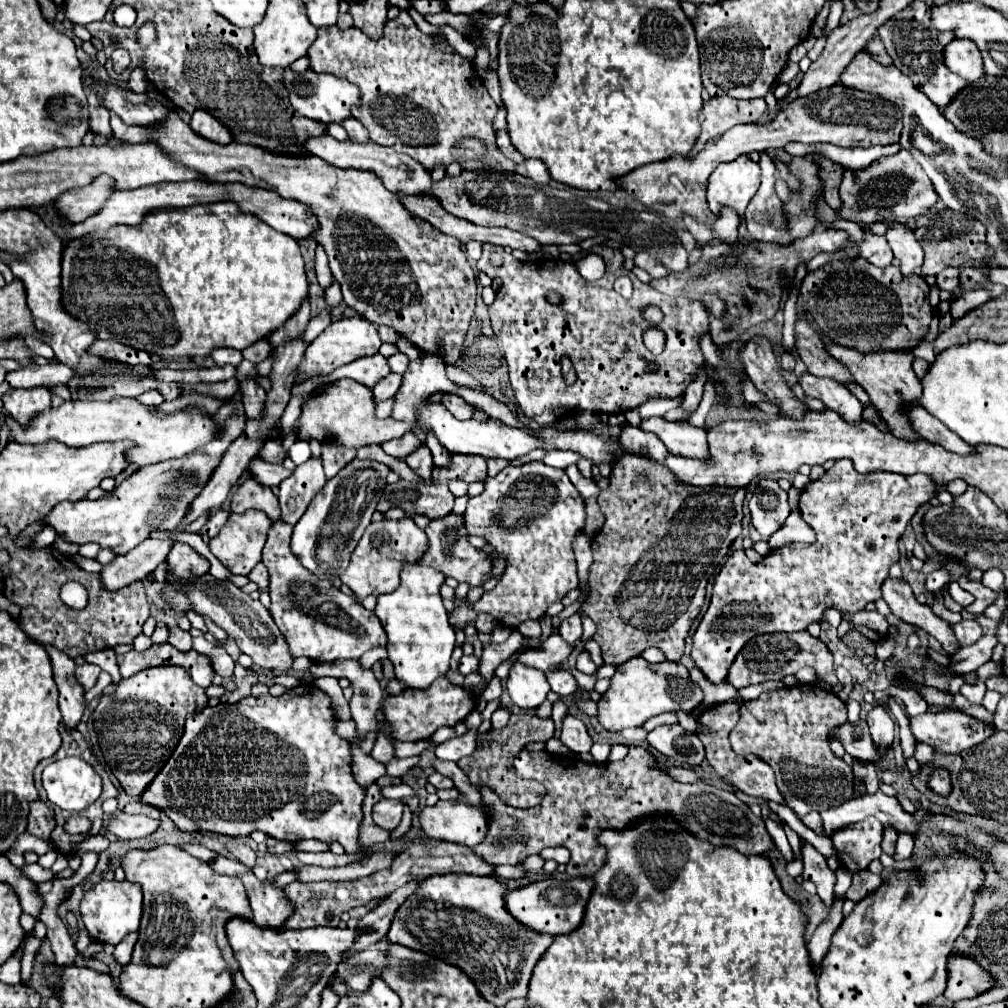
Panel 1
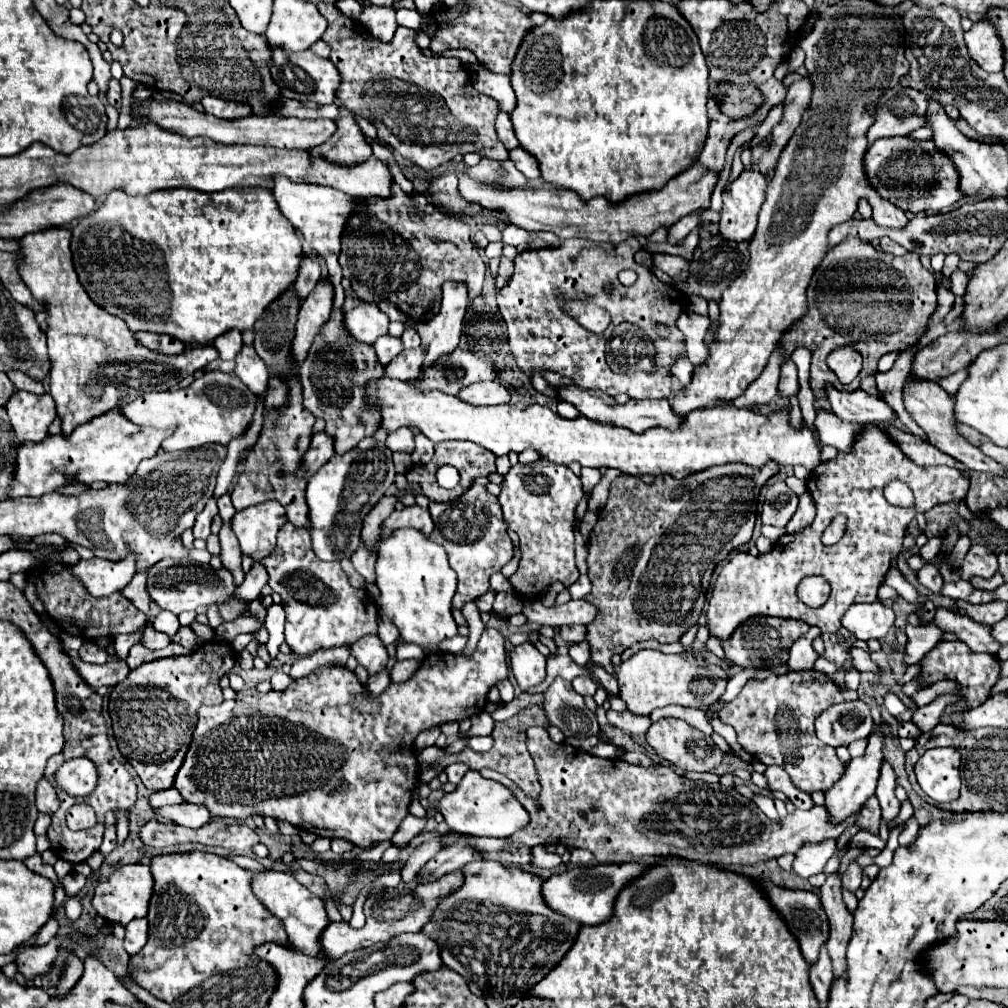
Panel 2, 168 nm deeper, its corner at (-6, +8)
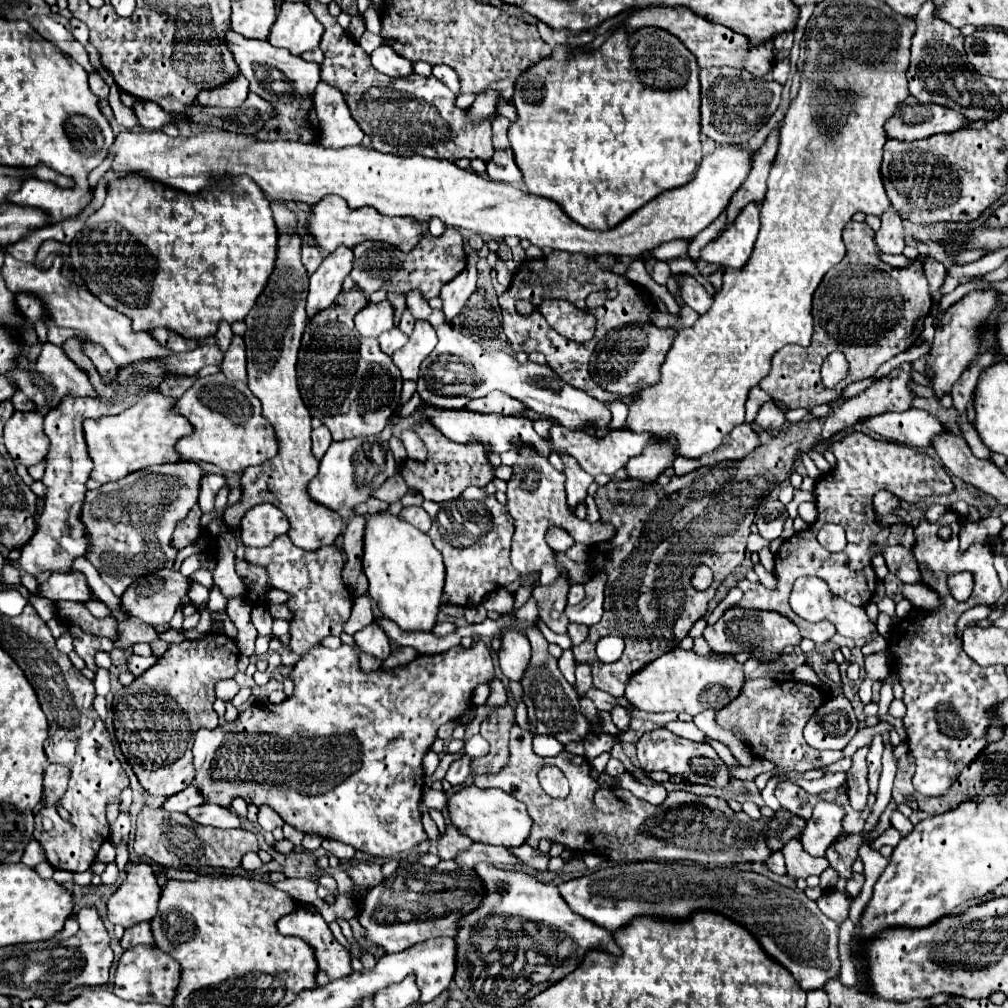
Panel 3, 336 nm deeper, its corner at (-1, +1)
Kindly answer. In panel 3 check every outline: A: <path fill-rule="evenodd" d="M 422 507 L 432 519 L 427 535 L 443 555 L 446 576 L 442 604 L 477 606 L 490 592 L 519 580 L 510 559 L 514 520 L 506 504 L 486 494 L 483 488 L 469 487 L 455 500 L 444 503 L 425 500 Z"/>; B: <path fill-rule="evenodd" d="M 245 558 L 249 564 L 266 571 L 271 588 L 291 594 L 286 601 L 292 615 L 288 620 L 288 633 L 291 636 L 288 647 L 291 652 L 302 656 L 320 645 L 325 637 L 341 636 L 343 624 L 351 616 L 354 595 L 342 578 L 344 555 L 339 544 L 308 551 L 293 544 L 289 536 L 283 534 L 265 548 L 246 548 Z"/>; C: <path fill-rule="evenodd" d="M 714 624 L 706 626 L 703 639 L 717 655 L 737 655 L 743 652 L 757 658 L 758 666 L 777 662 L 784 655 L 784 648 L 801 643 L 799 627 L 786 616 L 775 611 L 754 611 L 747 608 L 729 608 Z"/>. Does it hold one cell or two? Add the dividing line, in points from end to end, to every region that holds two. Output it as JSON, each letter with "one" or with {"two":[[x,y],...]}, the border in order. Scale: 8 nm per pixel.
{"A":"one","B":"one","C":"one"}

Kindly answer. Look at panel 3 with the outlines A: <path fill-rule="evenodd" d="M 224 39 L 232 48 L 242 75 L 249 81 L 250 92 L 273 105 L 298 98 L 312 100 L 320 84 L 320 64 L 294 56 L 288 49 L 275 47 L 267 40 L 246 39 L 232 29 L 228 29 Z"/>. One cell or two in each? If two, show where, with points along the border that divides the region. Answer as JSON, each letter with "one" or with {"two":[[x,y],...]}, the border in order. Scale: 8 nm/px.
{"A":"one"}

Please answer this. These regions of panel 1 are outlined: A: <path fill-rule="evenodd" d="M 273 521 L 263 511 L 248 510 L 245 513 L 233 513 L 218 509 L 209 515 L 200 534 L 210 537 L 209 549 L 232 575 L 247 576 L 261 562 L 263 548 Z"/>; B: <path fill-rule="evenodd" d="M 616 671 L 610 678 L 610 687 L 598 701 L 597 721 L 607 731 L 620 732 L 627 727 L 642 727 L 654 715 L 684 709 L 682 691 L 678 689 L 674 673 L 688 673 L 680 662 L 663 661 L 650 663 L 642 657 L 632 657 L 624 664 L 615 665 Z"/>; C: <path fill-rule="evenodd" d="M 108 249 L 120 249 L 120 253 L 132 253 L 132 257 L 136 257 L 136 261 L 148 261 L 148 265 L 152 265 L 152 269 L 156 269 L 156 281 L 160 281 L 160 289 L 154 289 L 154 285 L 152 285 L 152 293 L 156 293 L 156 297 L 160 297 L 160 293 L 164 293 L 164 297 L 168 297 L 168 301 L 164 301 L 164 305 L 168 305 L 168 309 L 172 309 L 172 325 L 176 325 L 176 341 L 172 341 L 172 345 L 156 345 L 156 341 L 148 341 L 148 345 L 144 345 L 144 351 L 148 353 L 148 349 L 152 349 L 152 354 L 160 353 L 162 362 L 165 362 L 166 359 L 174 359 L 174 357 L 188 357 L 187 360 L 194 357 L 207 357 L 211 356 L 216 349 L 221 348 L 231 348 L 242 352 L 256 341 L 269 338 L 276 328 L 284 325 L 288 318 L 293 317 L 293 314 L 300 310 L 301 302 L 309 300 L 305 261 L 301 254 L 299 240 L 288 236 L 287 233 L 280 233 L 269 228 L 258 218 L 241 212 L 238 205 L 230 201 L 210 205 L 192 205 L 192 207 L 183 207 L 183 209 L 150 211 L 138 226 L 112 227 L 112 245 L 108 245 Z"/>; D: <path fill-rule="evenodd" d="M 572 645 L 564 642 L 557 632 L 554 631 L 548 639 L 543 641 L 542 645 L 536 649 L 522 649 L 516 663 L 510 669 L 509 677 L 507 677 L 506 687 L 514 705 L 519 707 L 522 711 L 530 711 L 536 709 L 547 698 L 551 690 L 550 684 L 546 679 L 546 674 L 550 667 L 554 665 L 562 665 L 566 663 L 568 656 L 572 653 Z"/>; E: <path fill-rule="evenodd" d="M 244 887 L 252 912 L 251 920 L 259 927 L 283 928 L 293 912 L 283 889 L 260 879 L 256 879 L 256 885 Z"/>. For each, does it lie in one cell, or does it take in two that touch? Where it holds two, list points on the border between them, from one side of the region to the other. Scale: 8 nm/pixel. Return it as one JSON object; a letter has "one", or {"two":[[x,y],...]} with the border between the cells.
{"A":{"two":[[231,512],[221,528],[211,538]]},"B":"one","C":"one","D":{"two":[[518,662],[532,668],[538,668],[544,674]]},"E":"one"}

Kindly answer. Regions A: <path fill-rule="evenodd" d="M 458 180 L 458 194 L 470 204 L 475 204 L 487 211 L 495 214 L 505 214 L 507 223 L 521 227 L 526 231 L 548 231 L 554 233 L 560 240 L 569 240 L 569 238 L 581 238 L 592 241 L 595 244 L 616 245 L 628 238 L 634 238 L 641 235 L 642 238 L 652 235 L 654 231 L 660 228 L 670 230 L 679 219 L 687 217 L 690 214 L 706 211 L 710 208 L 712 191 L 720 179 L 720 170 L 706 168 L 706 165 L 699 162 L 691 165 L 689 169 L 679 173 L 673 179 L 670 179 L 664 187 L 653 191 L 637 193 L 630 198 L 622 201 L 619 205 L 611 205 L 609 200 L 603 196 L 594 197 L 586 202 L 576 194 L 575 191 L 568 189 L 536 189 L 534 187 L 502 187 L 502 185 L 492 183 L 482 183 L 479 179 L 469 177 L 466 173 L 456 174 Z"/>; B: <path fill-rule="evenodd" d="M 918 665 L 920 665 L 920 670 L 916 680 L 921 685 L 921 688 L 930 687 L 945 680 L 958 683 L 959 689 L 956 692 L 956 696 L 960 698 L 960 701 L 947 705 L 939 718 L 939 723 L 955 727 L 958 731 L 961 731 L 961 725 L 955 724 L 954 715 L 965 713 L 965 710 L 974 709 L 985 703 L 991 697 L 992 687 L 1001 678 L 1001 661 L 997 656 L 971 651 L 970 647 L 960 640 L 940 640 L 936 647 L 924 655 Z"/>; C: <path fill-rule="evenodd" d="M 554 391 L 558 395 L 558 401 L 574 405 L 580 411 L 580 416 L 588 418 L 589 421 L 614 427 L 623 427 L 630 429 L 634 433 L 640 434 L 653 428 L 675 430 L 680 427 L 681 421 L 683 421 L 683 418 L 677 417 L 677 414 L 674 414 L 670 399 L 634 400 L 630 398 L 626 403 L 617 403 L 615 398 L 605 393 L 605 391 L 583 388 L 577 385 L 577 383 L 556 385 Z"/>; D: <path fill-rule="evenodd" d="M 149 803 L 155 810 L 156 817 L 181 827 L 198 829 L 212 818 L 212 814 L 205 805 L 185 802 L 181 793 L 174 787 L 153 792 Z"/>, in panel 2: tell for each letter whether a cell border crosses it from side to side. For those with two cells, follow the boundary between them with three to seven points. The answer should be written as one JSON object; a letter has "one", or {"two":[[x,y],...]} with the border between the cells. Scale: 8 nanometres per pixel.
{"A":"one","B":"one","C":"one","D":{"two":[[184,802],[161,806],[155,810]]}}

